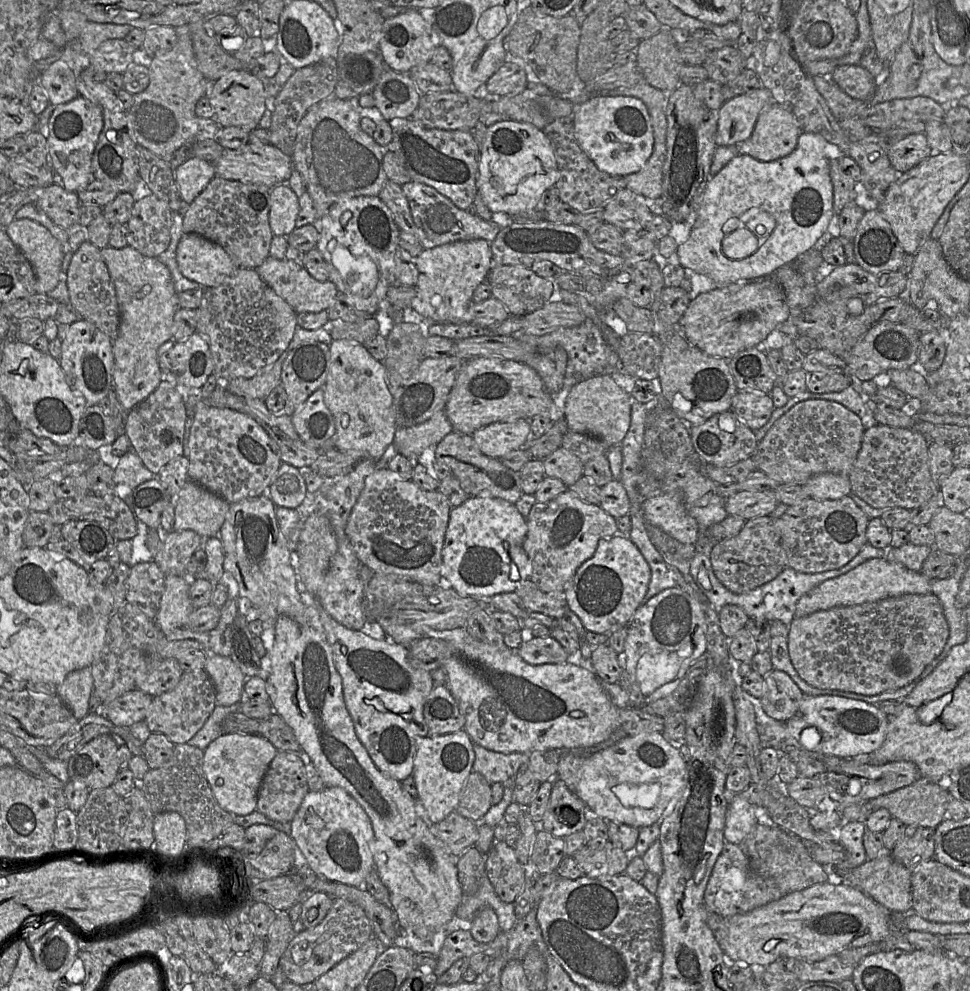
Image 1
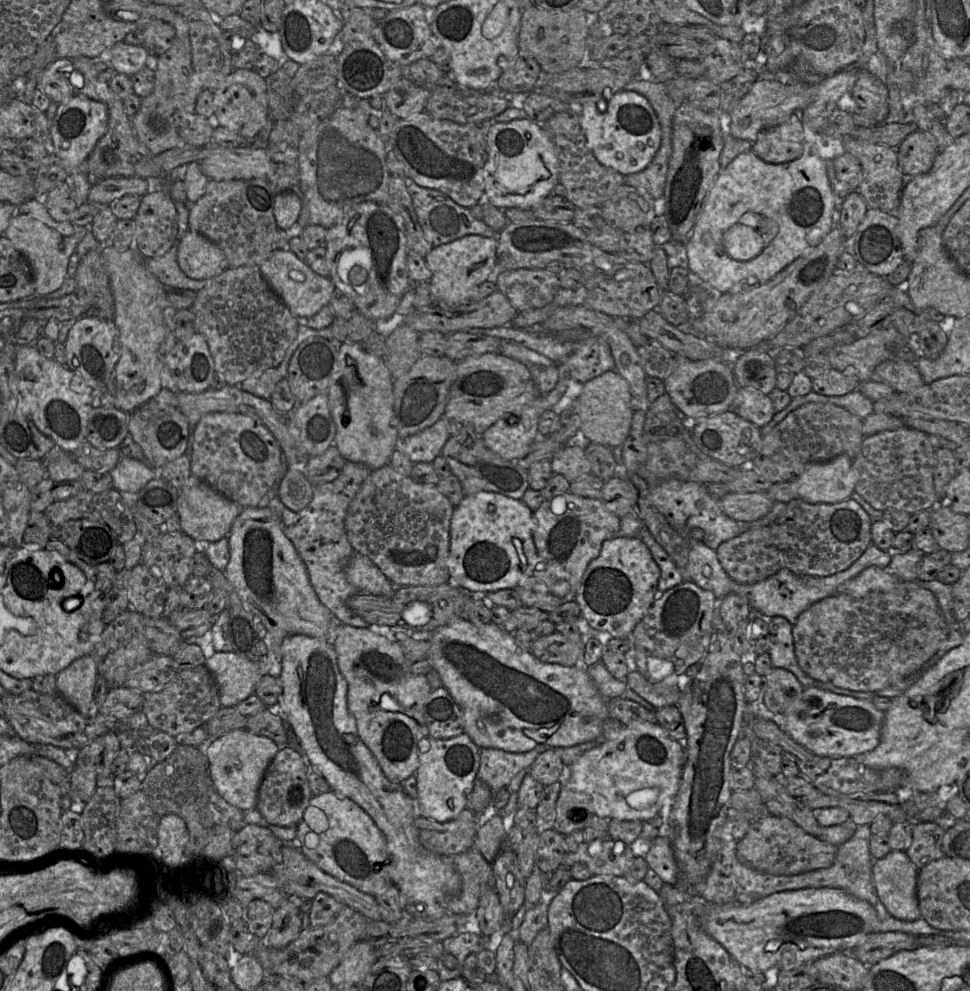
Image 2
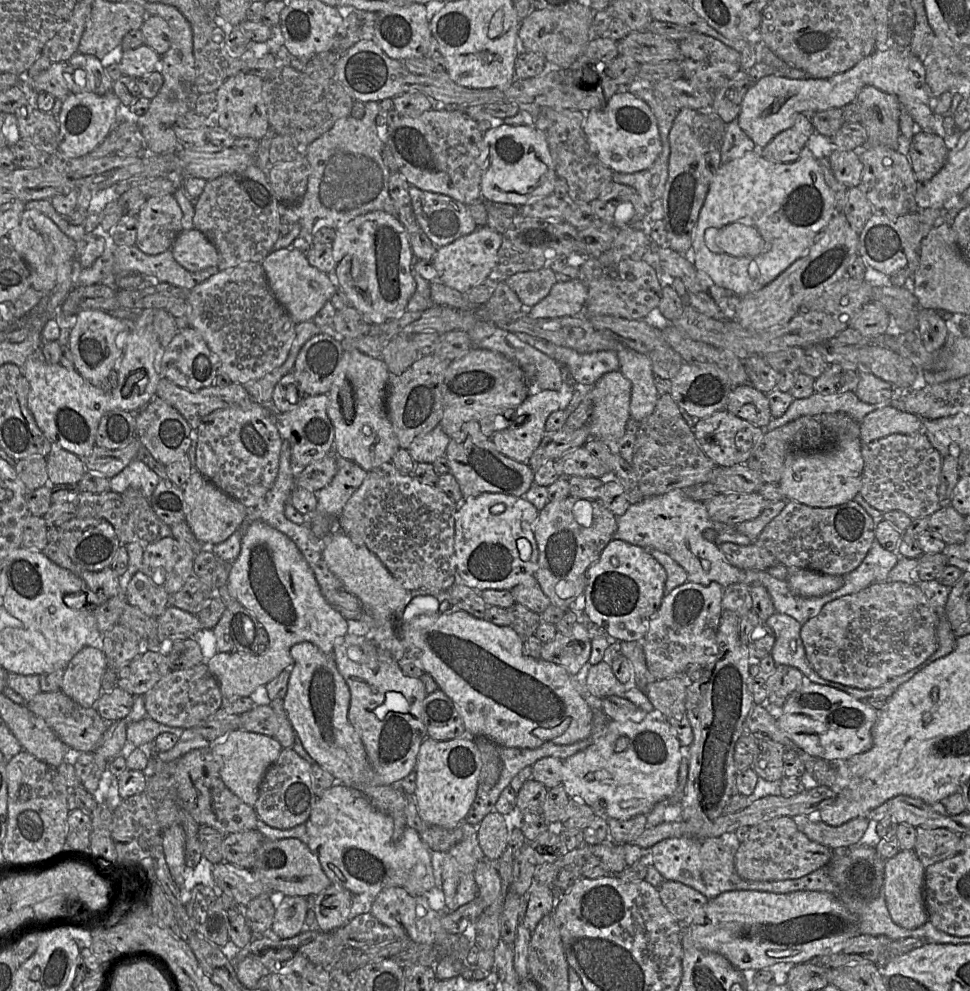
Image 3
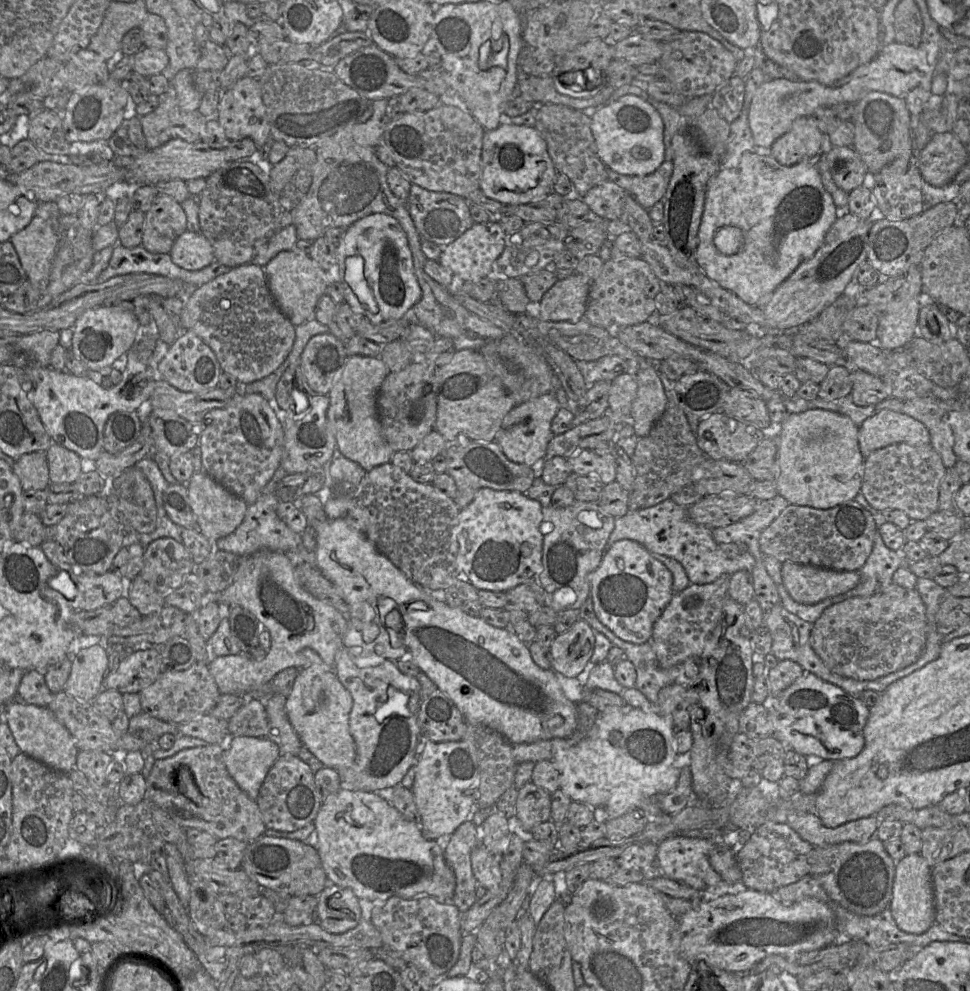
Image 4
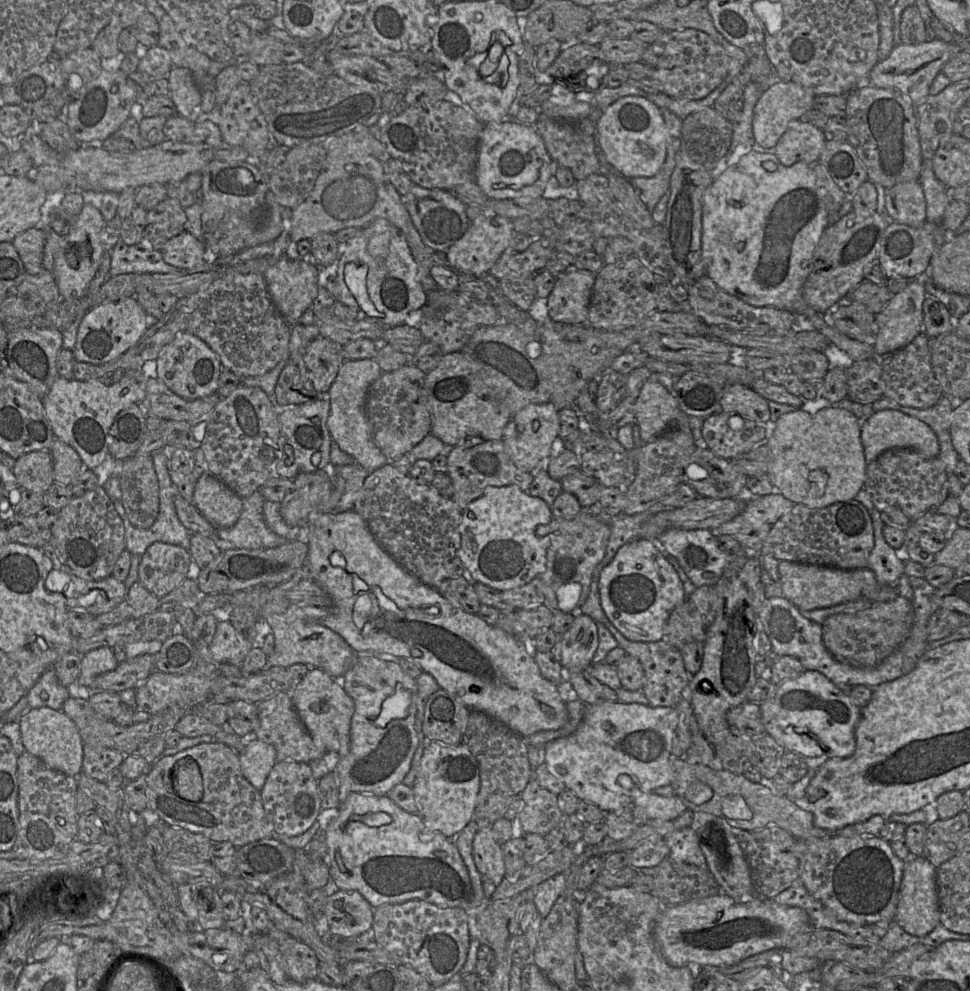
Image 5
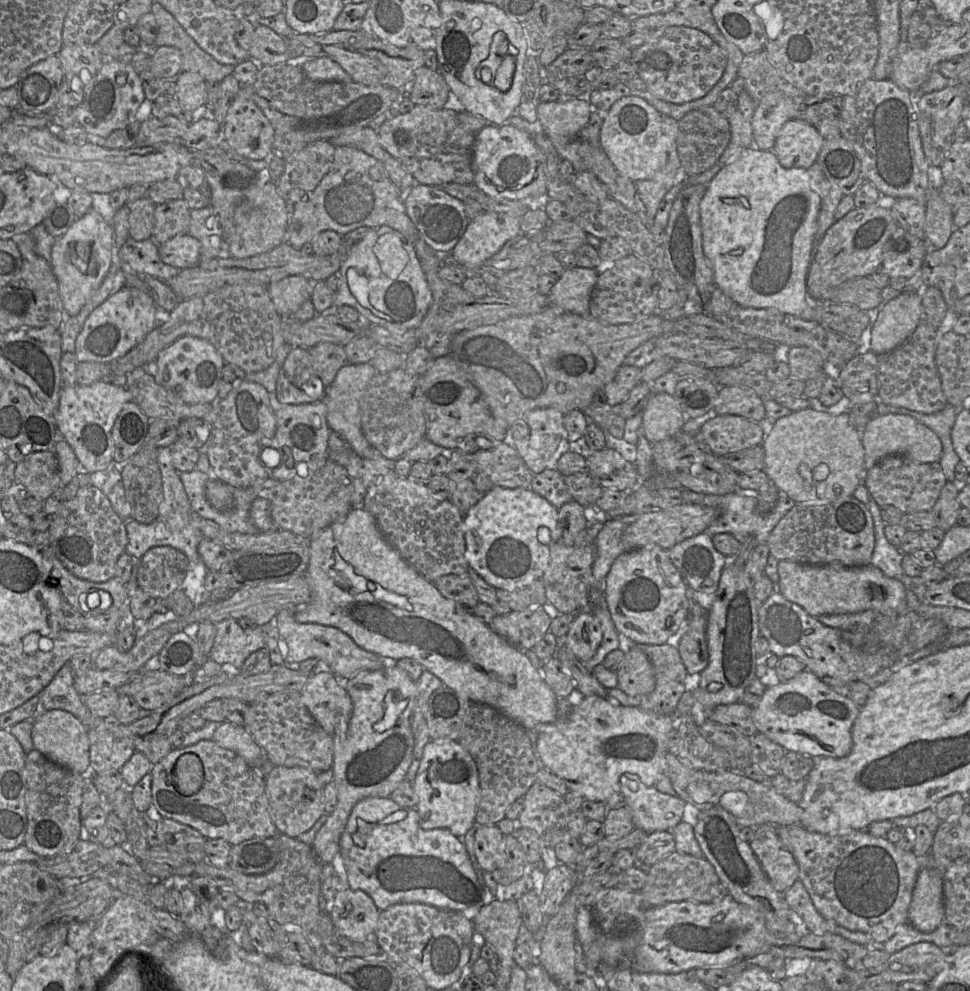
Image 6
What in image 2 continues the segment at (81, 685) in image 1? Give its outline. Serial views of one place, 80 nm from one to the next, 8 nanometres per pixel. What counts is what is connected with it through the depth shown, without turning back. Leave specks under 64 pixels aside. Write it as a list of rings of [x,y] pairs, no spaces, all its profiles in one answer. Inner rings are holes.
[[[82,656],[57,674],[57,693],[82,716],[91,718],[98,713],[93,700],[97,677],[98,671],[93,656]]]

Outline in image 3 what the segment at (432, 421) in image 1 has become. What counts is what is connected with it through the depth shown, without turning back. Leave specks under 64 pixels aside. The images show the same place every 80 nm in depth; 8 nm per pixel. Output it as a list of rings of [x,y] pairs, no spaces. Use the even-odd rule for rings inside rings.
[[[438,425],[429,433],[415,439],[407,451],[416,464],[433,464],[445,455],[450,440],[451,438]]]

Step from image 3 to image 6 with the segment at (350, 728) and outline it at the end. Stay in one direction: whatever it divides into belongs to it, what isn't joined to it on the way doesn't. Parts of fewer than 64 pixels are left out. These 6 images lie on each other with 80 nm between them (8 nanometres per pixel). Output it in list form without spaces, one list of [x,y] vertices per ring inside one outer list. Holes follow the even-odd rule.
[[[324,670],[310,676],[304,689],[301,691],[301,698],[315,721],[329,735],[332,736],[334,734],[336,717],[338,717],[338,715],[349,717],[350,723],[353,711],[352,700],[345,688],[342,686],[341,680],[331,671]]]

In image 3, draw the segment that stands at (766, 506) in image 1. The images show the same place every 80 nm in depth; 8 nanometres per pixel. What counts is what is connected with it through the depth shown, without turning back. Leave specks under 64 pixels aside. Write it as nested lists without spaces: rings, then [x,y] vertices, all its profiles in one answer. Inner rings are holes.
[[[758,492],[718,493],[705,501],[710,518],[729,526],[758,517],[767,503]]]

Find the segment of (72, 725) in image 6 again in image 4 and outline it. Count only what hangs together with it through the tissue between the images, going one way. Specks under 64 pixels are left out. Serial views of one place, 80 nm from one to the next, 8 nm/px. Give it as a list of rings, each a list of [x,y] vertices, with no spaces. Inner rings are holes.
[[[12,700],[2,709],[5,721],[22,753],[63,773],[69,773],[75,768],[79,749],[66,727],[47,707],[20,704]]]

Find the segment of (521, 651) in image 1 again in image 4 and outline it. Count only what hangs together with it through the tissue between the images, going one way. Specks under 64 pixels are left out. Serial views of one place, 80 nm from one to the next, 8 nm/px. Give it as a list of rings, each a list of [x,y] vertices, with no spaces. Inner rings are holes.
[[[578,619],[565,633],[556,636],[549,648],[552,670],[577,678],[590,661],[595,648],[595,633],[584,620]]]

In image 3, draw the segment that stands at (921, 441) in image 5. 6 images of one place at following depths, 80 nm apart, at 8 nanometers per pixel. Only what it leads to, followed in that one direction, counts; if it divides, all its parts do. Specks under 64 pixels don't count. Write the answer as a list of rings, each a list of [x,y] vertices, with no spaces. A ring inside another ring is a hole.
[[[885,406],[867,414],[860,423],[861,444],[890,434],[914,434],[923,432],[922,420],[911,413]]]

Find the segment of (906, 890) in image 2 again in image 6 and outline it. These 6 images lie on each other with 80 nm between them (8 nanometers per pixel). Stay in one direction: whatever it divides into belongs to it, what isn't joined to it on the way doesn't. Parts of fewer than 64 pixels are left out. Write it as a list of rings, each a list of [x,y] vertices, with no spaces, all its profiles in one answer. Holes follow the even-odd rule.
[[[924,868],[917,877],[908,911],[908,923],[924,933],[933,932],[945,920],[943,872]]]

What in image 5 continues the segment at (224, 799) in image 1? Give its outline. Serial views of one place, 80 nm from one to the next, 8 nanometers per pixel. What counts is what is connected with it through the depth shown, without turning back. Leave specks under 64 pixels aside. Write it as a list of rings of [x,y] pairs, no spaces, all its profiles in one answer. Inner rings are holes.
[[[249,737],[239,752],[239,761],[244,777],[253,787],[261,790],[277,762],[276,749],[271,744]]]

